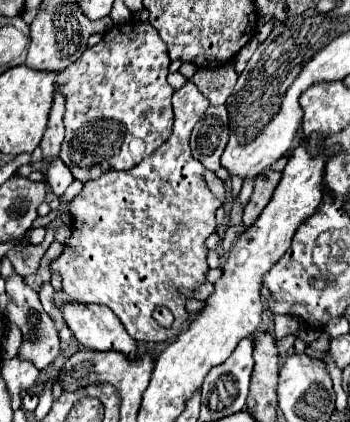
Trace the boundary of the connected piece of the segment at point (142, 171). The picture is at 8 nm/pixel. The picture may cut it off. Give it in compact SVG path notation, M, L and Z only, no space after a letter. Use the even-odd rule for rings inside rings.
M187 80L173 94L175 124L169 140L165 140L151 158L143 158L135 168L127 172L109 170L101 178L83 184L81 194L77 194L69 204L71 238L65 242L63 254L49 266L51 274L61 276L63 292L71 302L109 306L127 332L139 342L167 342L177 338L189 320L189 312L185 310L187 300L191 300L195 290L207 282L209 248L205 246L205 240L215 232L215 212L221 202L207 188L203 178L205 166L193 158L189 136L209 104L211 102L193 84L193 80ZM157 306L167 306L173 312L175 322L171 328L163 328L155 322L153 310Z

